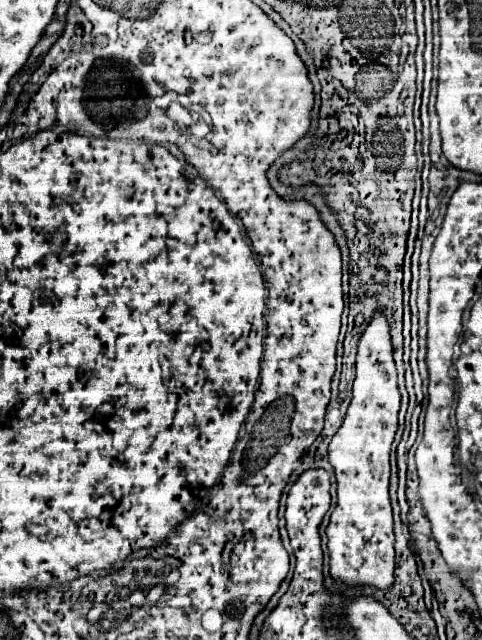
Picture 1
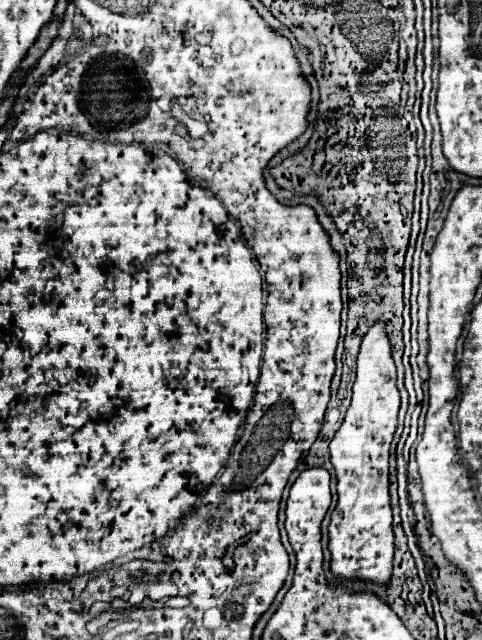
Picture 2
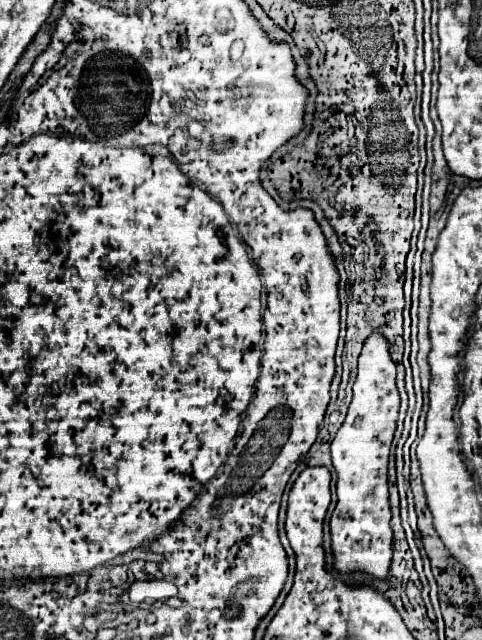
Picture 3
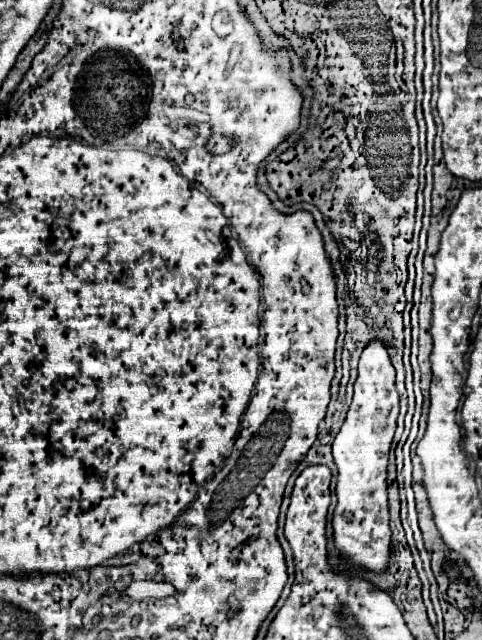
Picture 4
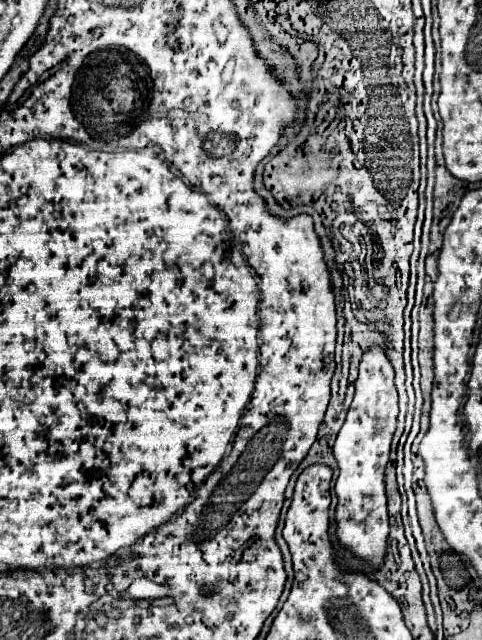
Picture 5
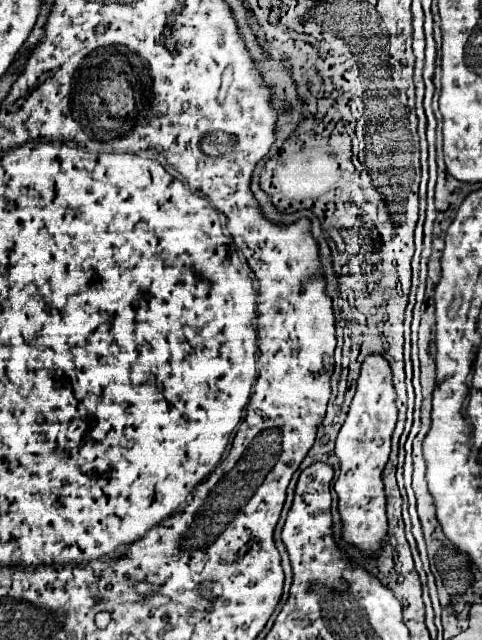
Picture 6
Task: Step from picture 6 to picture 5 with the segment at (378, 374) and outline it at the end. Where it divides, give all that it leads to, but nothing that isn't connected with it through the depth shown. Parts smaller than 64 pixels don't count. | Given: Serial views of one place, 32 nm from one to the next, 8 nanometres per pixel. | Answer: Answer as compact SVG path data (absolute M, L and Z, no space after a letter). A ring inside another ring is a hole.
M370 346L360 360L360 374L354 382L356 394L350 404L344 426L334 442L334 458L340 474L336 480L336 536L338 544L350 550L358 560L380 568L388 550L388 510L384 470L388 464L390 442L398 418L398 394L394 388L394 368L382 346Z

